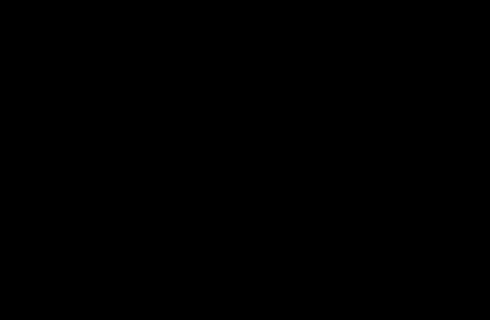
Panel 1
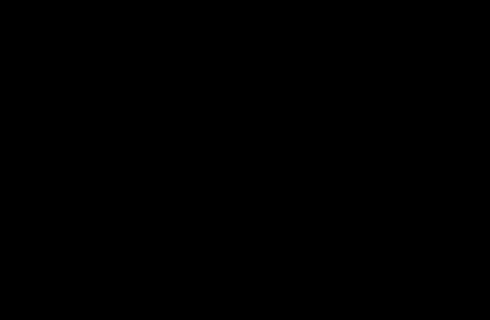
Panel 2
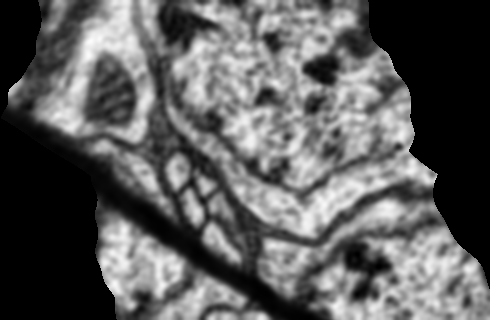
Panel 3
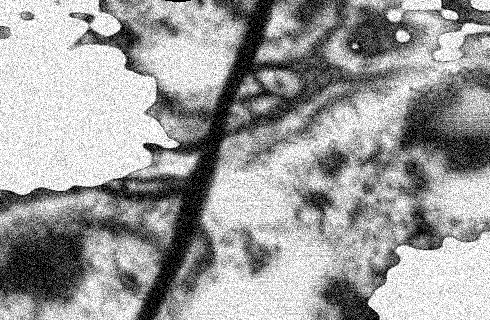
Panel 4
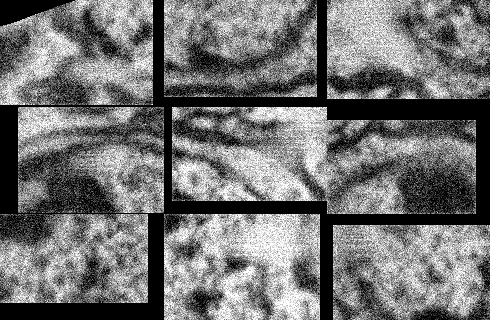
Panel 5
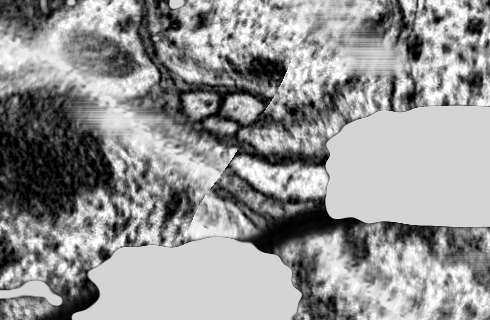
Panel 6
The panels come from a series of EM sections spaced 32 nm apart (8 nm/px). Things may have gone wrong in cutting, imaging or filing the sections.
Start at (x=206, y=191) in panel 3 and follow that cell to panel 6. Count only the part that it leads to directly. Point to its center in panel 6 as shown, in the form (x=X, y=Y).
(x=214, y=125)

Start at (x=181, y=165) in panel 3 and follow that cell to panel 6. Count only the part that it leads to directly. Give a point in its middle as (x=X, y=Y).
(x=196, y=105)

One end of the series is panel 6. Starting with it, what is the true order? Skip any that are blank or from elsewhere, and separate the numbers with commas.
6, 5, 4, 3

